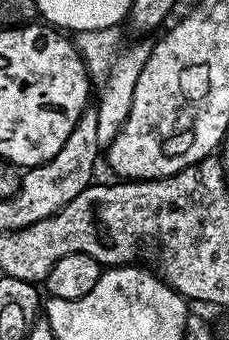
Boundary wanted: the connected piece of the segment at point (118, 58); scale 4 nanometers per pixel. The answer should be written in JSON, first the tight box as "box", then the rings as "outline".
{"box":[72,27,153,149],"outline":[[[105,27],[100,30],[82,30],[75,32],[72,42],[74,47],[80,52],[82,60],[85,61],[87,74],[91,82],[100,91],[96,93],[98,120],[98,136],[100,148],[104,149],[115,139],[116,133],[123,127],[124,121],[128,117],[131,108],[130,91],[136,83],[136,78],[140,75],[140,69],[147,63],[151,55],[153,42],[146,41],[147,38],[126,45],[120,38],[116,37],[117,32]]]}

